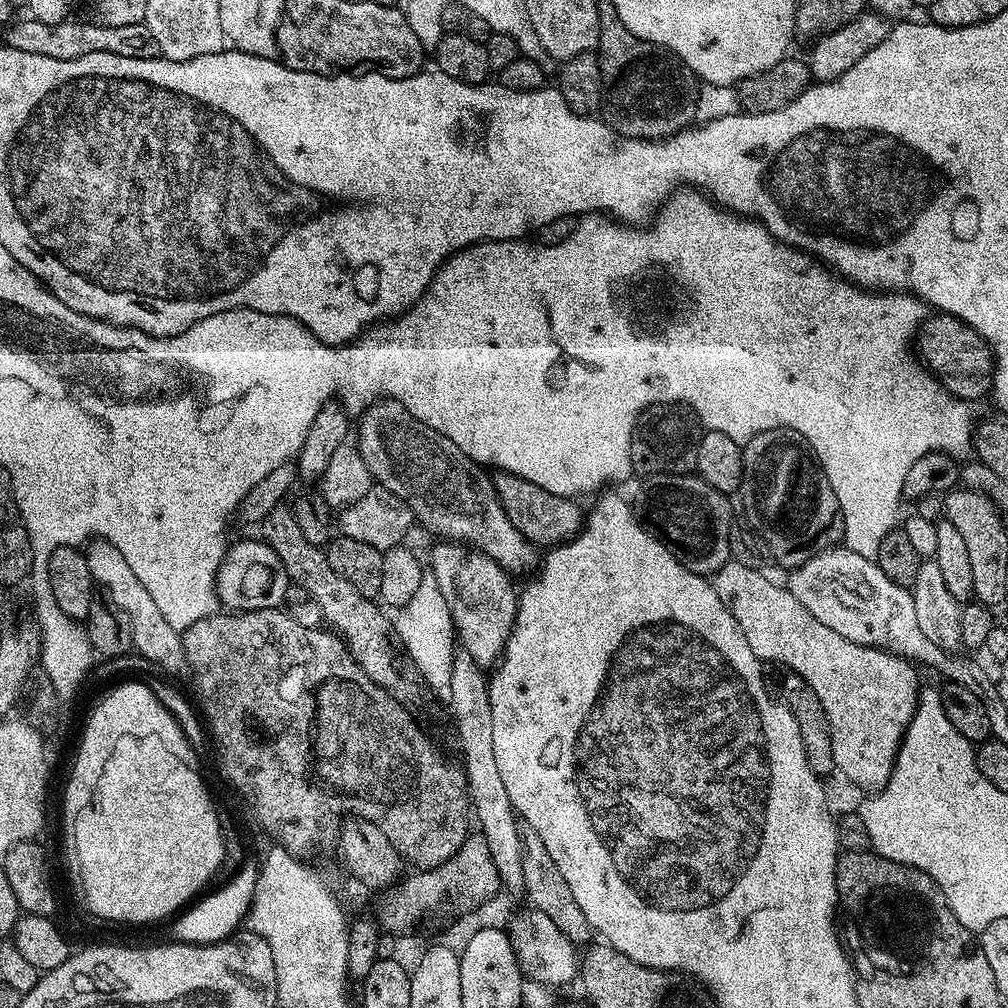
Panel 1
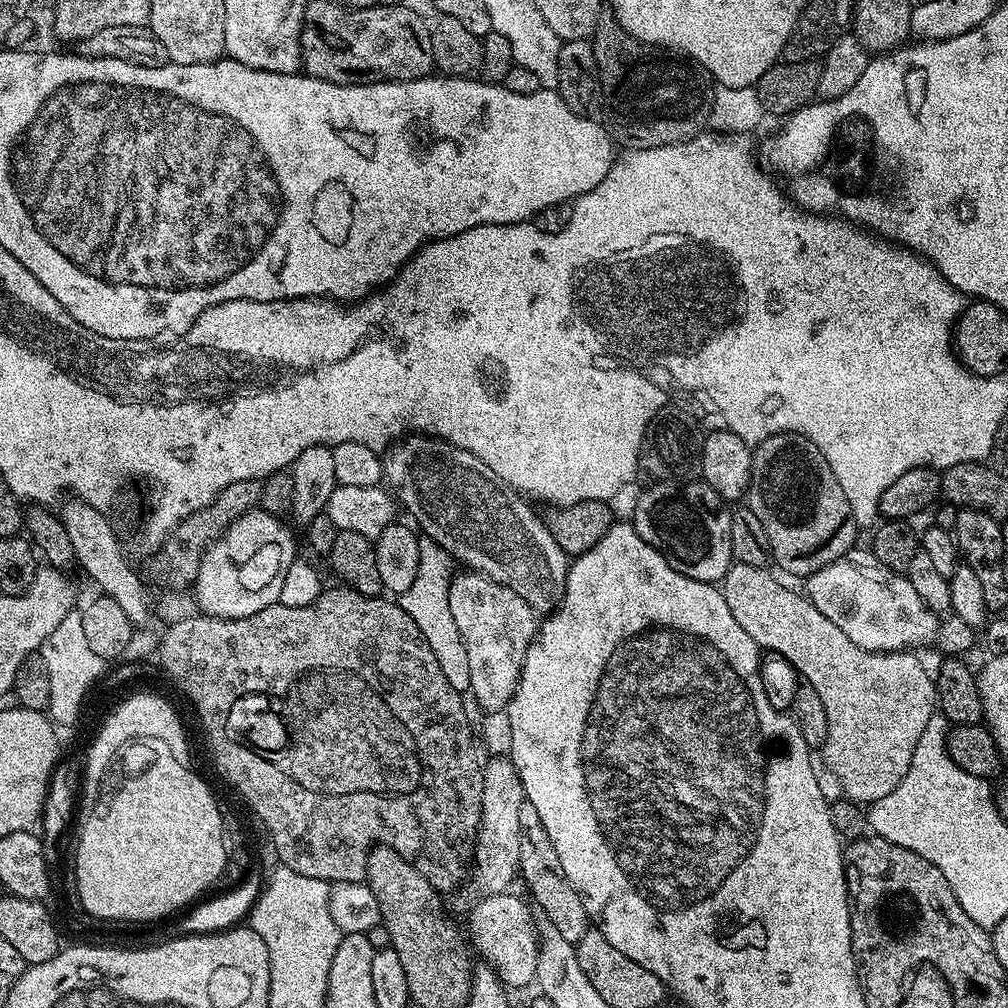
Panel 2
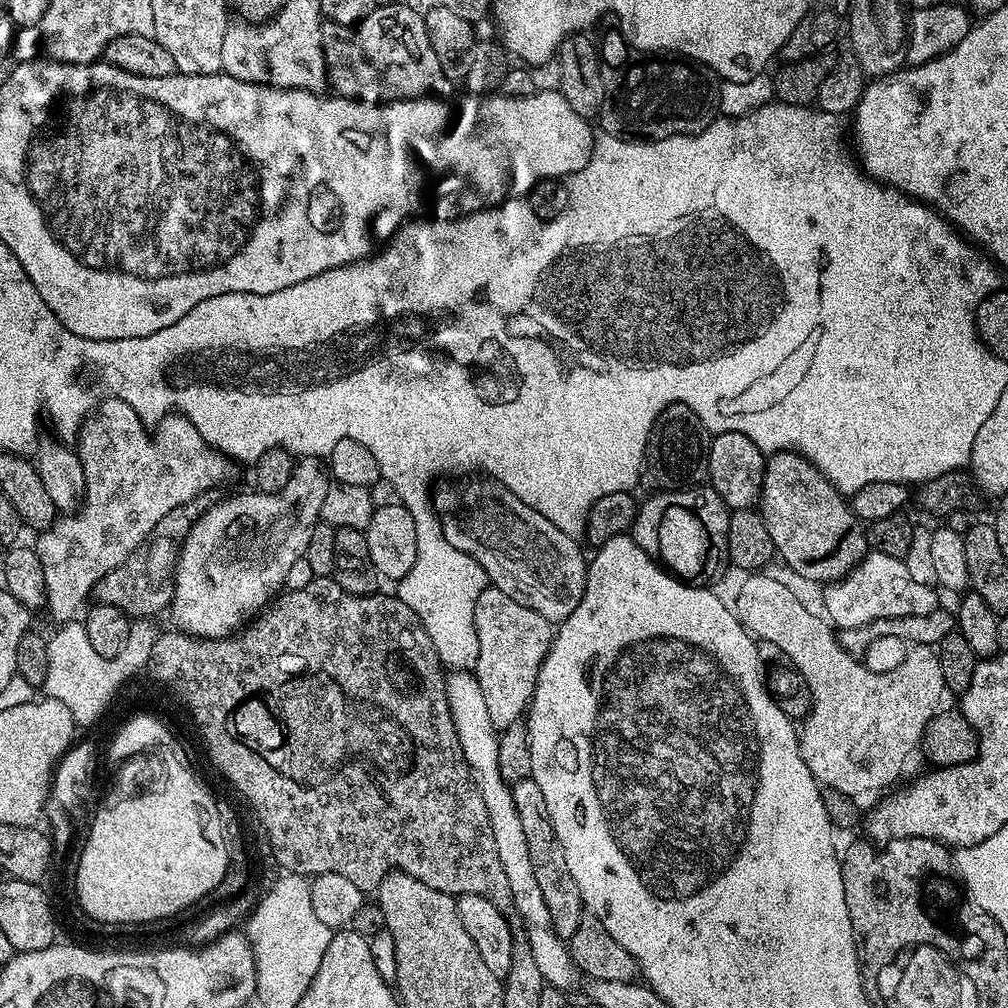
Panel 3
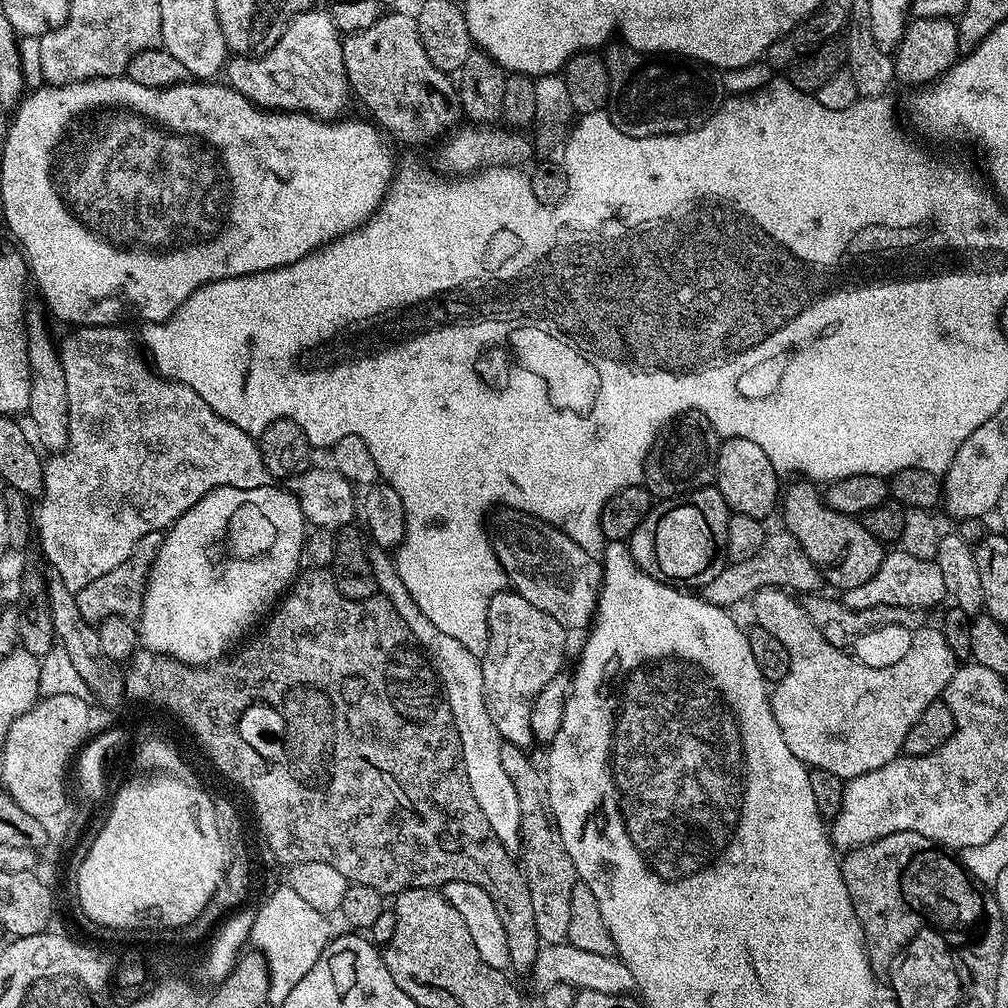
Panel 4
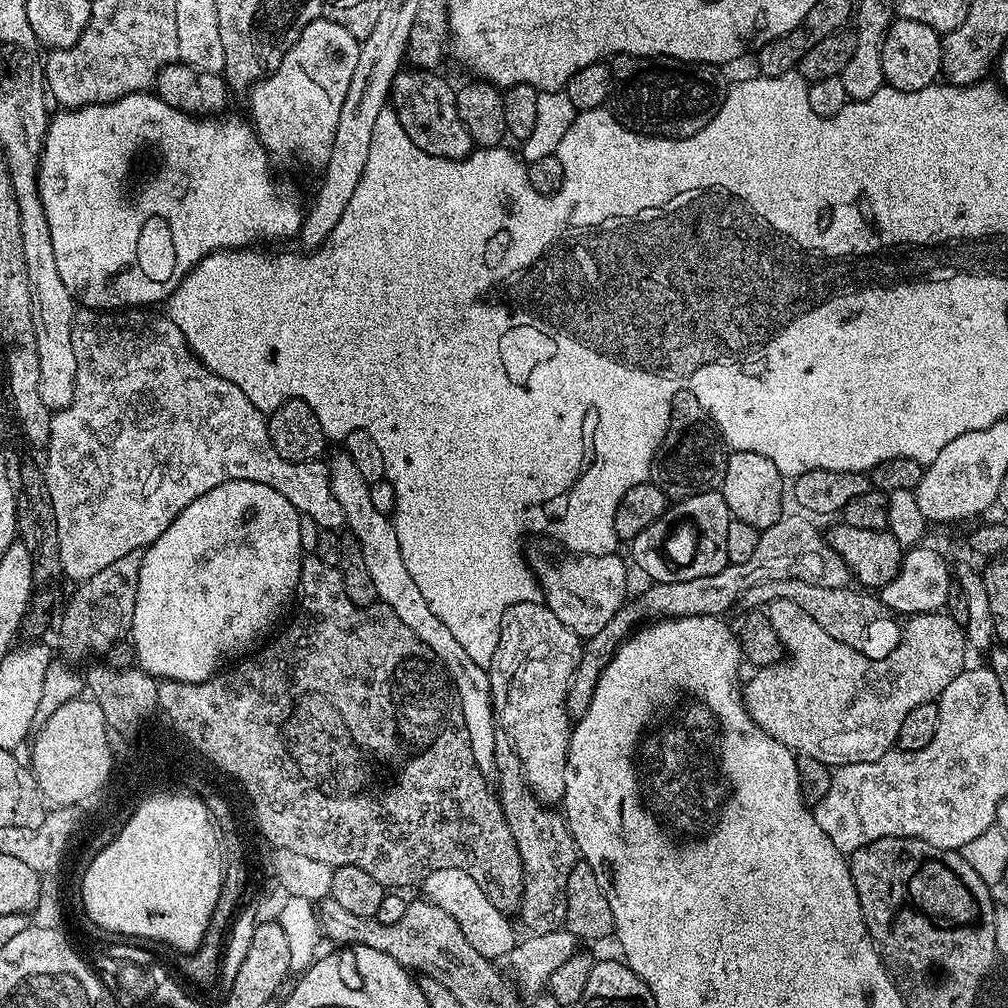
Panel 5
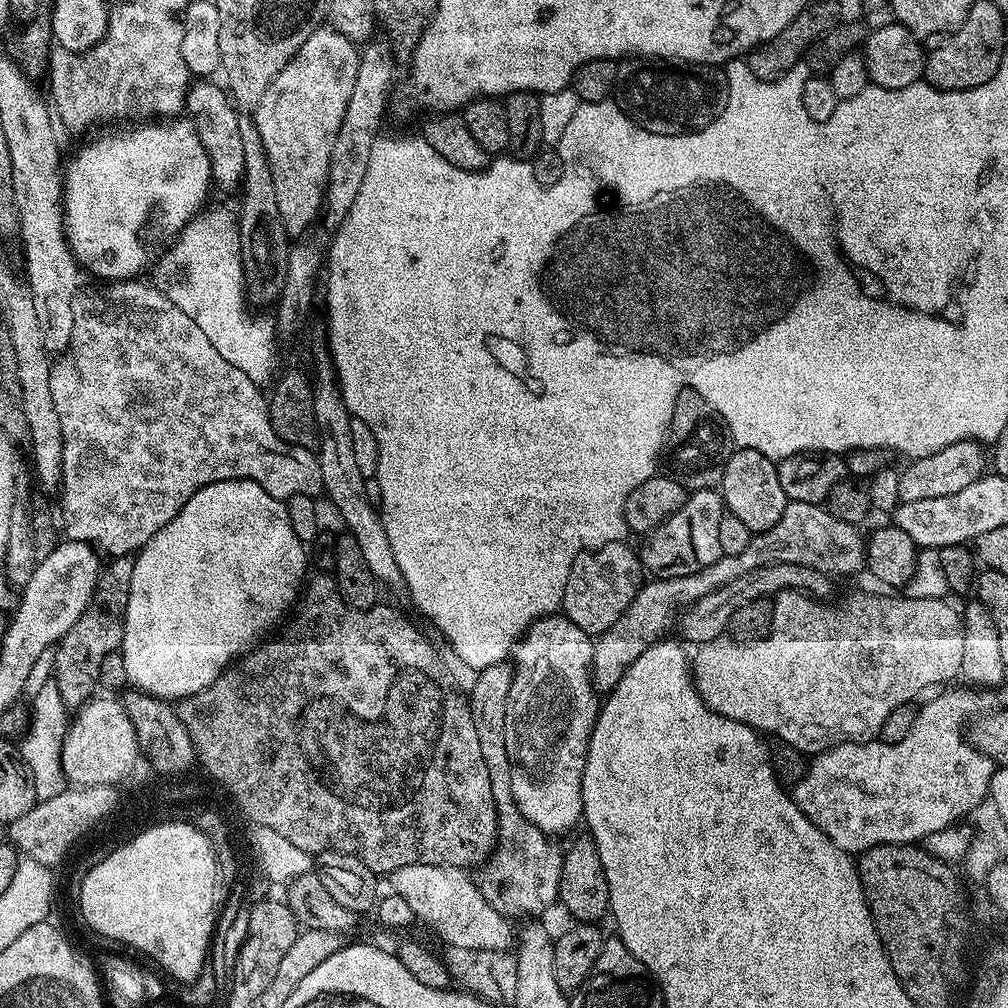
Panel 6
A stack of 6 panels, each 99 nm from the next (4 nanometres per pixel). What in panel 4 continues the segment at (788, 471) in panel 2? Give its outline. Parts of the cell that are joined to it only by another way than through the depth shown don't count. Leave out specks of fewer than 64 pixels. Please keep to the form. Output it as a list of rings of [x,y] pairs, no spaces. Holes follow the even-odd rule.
[[[804,478],[797,481],[789,488],[787,485],[782,492],[783,527],[794,536],[797,546],[817,568],[821,577],[839,590],[862,586],[862,582],[874,578],[885,558],[885,545],[876,540],[857,517],[830,510],[821,489],[815,483]]]

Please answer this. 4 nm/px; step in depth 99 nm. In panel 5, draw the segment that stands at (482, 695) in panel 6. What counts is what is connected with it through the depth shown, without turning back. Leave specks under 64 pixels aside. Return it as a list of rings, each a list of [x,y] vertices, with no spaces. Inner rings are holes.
[[[502,734],[497,735],[494,742],[492,772],[496,776],[494,788],[498,793],[500,808],[510,826],[510,834],[514,834],[516,849],[522,860],[524,896],[520,899],[519,919],[524,919],[525,926],[529,928],[527,931],[532,934],[563,929],[566,918],[566,881],[570,878],[570,870],[578,862],[572,831],[564,823],[559,811],[541,804],[528,789],[518,754]]]

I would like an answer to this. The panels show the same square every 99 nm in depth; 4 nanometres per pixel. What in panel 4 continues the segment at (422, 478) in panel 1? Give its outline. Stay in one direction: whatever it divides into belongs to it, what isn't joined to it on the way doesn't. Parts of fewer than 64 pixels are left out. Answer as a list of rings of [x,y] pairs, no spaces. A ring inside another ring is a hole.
[[[501,507],[497,512],[500,513],[496,517],[493,515],[490,520],[492,553],[502,566],[511,591],[526,598],[526,602],[538,606],[538,610],[550,614],[550,618],[554,618],[554,622],[558,622],[566,630],[587,629],[596,615],[596,603],[600,597],[600,579],[604,577],[601,561],[586,554],[586,550],[582,550],[578,542],[574,542],[569,536],[562,534],[562,530],[546,522],[535,518],[522,518],[516,508]]]

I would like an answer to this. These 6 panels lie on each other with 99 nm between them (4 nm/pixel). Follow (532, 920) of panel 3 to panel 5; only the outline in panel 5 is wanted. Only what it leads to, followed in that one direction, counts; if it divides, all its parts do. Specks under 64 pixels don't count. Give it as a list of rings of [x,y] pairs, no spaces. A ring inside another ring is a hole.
[[[340,450],[327,461],[328,477],[332,496],[338,498],[338,506],[342,506],[342,514],[347,531],[358,542],[362,550],[362,558],[370,569],[370,579],[374,581],[376,599],[381,604],[390,606],[414,634],[423,642],[440,662],[441,668],[448,673],[452,688],[456,692],[456,701],[460,703],[462,718],[466,726],[466,734],[470,738],[470,750],[474,750],[474,762],[481,772],[492,772],[494,764],[494,742],[498,735],[494,725],[494,709],[492,706],[492,687],[488,681],[489,669],[485,665],[474,662],[466,650],[458,643],[458,638],[438,622],[438,614],[430,610],[426,598],[422,598],[422,590],[418,590],[414,578],[410,578],[410,570],[402,562],[402,546],[398,546],[398,534],[391,519],[377,510],[371,502],[371,490],[366,478],[354,466],[354,458],[346,450]]]

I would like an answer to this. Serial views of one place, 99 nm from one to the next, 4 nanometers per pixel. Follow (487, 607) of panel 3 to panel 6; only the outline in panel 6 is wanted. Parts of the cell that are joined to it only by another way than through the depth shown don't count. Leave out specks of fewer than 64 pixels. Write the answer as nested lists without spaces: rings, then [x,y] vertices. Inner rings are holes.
[[[553,614],[535,620],[514,649],[514,671],[504,719],[504,745],[512,762],[512,793],[522,815],[546,834],[568,832],[582,820],[582,774],[588,757],[588,739],[601,706],[593,683],[593,643],[593,637],[574,621],[563,614]]]

